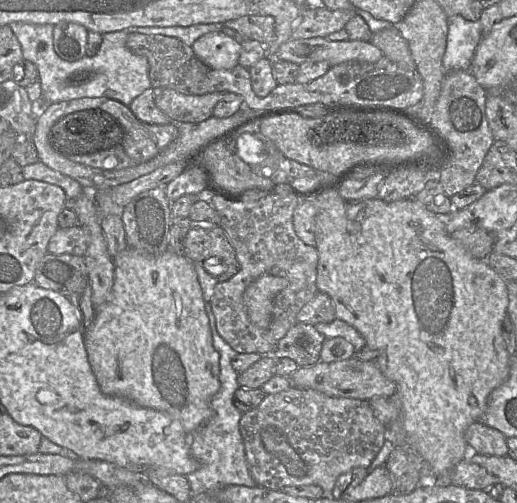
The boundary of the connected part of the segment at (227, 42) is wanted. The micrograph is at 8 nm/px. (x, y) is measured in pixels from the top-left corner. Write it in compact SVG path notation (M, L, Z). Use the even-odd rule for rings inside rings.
M210 32L197 39L192 49L210 68L230 70L238 64L241 44L223 32Z

